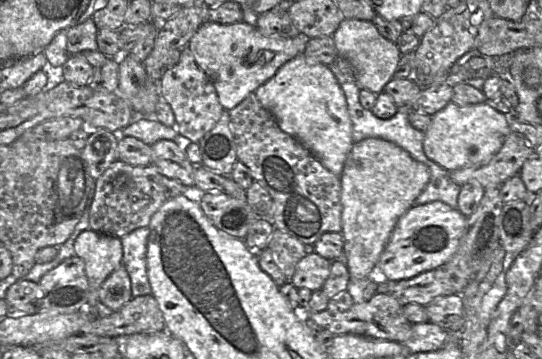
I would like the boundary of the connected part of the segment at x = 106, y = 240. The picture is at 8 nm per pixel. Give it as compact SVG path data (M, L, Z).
M84 230L75 240L74 248L76 255L84 261L92 290L98 290L104 280L122 265L122 243L116 236Z

